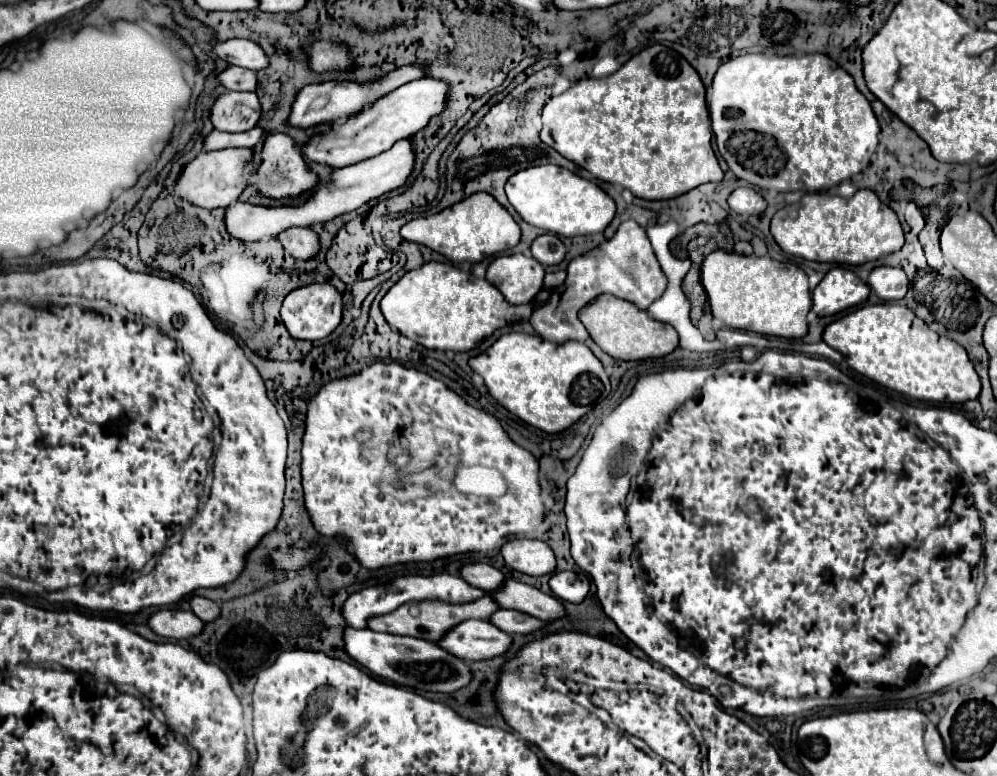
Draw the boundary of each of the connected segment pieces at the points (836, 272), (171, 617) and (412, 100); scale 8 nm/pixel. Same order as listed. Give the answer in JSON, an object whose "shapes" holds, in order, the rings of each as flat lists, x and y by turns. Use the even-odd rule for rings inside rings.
{"shapes":[[[831,268,825,278,813,290,813,312,819,316,833,316,857,304,863,304,869,296,869,286,859,280,851,270]],[[159,610,149,618,149,628,169,640,187,640,203,632,203,622,193,612]],[[433,78,413,80,395,88,393,92,381,96,369,108,359,114,347,118,345,122,337,122,331,130,323,134,315,134,307,144,303,144,303,156,313,164,323,164,331,168,345,168,357,164,361,160,373,158,385,150,389,150,397,140,405,140,427,126,429,118,439,114,447,102,447,84]]]}

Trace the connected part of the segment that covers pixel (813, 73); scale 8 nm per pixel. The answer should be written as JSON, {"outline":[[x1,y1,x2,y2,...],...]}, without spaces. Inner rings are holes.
{"outline":[[745,54,719,66,709,102,717,148,729,170,757,188,819,192,839,186,861,172,877,148,879,124,867,98,855,88,853,78,825,54,765,56]]}

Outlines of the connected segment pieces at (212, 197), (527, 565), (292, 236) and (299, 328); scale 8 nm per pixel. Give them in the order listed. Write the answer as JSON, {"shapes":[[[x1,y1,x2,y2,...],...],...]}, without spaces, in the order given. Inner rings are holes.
{"shapes":[[[227,148,227,150,213,150,201,152,193,162,185,166,177,180,177,194,183,200,189,200,201,208,229,208,233,206,239,196,243,194,253,164,253,150,249,148]],[[513,538,501,548,501,554,513,570,523,574,545,576,555,572,553,550,541,540]],[[289,228,281,232,277,240,297,260,309,260,319,252,319,238,309,228]],[[307,284,301,286,285,296,281,318,289,330,289,334,301,338,301,340,319,340,329,336,337,324,341,322,343,312,343,296,341,292,331,284]]]}

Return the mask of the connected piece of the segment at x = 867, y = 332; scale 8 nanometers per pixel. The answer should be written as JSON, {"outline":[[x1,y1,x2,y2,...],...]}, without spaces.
{"outline":[[899,304,861,306,825,328,823,340,839,350,847,364,869,380,909,398,935,404,963,404,981,392,979,376,967,352,949,338,937,336,913,310]]}

